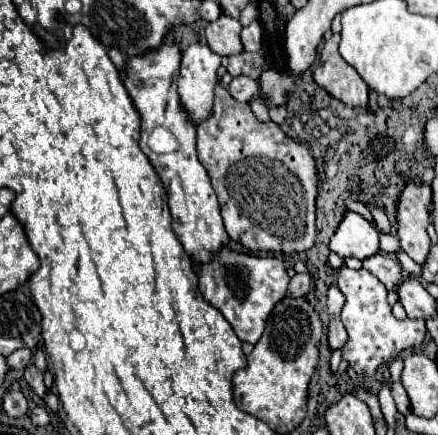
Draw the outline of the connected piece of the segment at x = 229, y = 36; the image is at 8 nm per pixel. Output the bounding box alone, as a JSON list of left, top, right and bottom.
[206,16,242,56]

